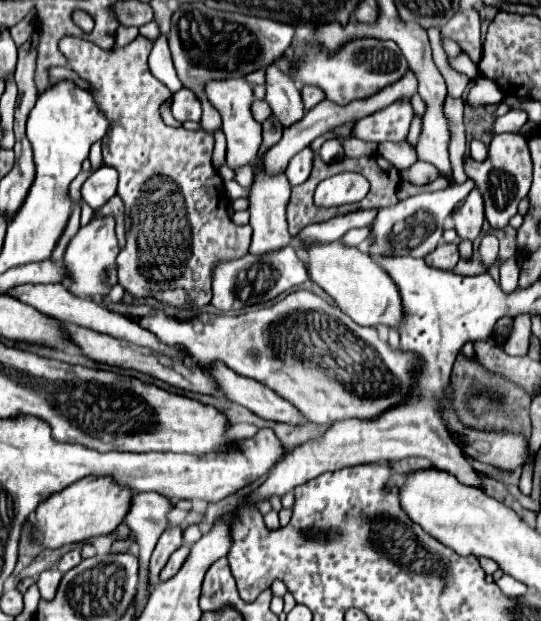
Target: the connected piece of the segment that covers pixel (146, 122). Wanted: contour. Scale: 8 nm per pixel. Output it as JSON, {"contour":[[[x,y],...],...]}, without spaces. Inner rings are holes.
{"contour":[[[137,36],[131,44],[111,52],[103,52],[93,42],[83,38],[61,38],[59,50],[67,58],[69,68],[83,80],[93,84],[93,98],[101,112],[111,120],[111,128],[103,142],[103,162],[117,168],[119,188],[117,194],[125,204],[127,244],[117,256],[119,284],[133,296],[153,296],[177,308],[201,308],[211,302],[211,264],[215,260],[227,260],[227,256],[243,256],[249,250],[251,226],[237,226],[227,212],[229,196],[223,186],[223,178],[211,164],[213,136],[199,130],[171,128],[161,120],[159,108],[171,96],[169,88],[161,84],[147,66],[147,56],[153,42],[145,36]]]}

